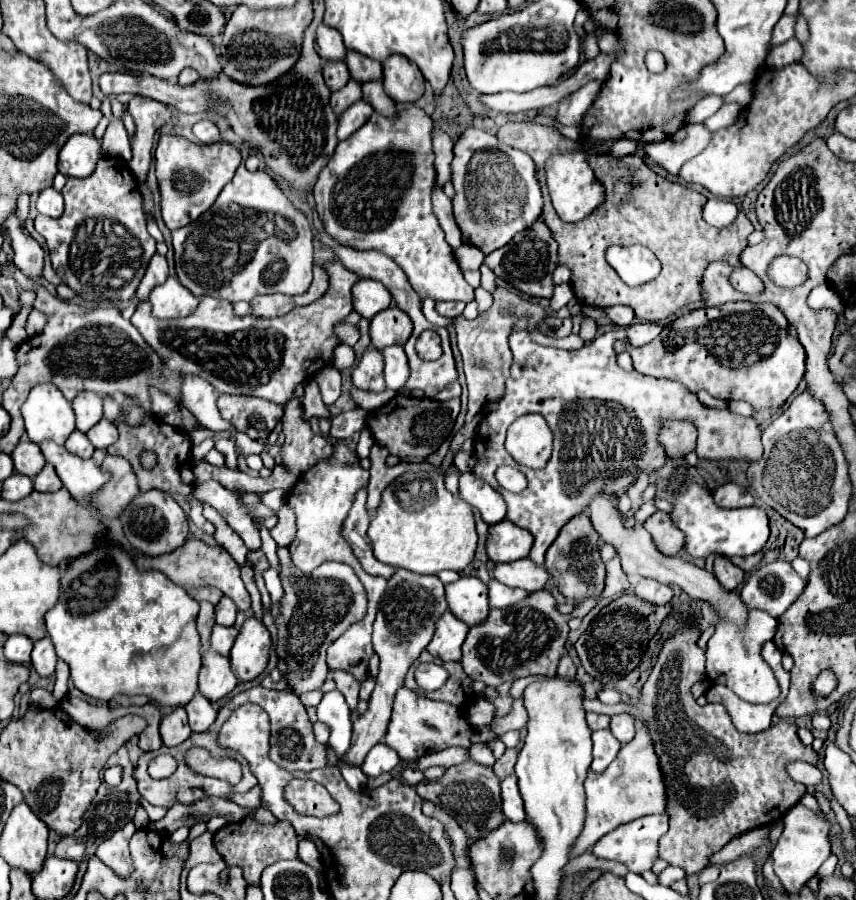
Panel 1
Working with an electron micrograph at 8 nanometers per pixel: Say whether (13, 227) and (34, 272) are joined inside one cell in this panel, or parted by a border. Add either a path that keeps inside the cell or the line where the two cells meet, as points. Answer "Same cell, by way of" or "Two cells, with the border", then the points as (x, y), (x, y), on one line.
Same cell, by way of (23, 250)

